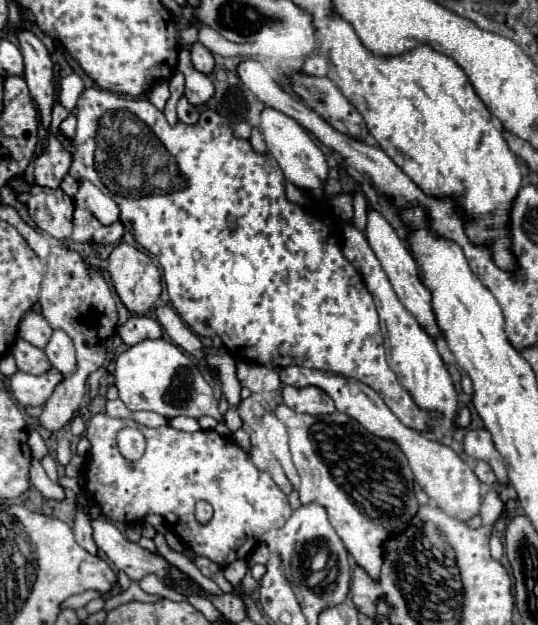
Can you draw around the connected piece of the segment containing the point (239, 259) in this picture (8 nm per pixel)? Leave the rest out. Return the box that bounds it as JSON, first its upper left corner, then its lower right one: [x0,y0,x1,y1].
[69,87,435,431]

